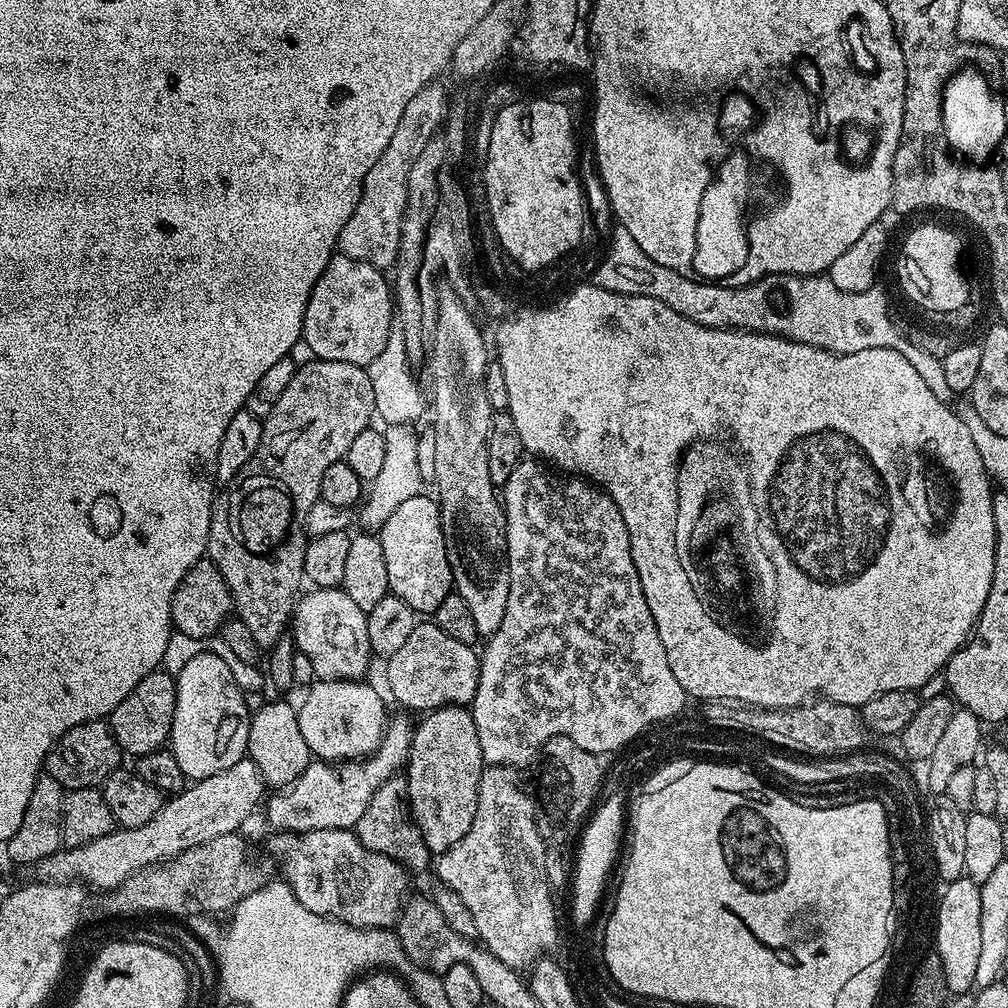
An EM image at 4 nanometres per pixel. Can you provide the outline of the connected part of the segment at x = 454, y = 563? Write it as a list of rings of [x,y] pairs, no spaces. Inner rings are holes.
[[[444,288],[436,300],[436,329],[430,332],[430,360],[432,356],[432,392],[430,388],[430,412],[436,415],[435,433],[435,467],[434,486],[440,491],[438,503],[440,517],[446,538],[446,550],[452,567],[452,583],[454,591],[466,598],[466,606],[470,606],[470,615],[474,618],[477,637],[493,636],[502,626],[502,617],[506,614],[506,598],[508,597],[508,581],[500,578],[493,584],[479,584],[474,573],[468,569],[468,560],[464,557],[464,548],[460,545],[460,536],[456,527],[465,520],[476,527],[480,540],[492,552],[503,553],[507,549],[506,518],[501,501],[498,499],[498,488],[490,482],[490,466],[486,466],[486,446],[492,425],[493,406],[484,389],[486,370],[490,363],[490,344],[484,341],[476,320],[464,300],[452,288]]]

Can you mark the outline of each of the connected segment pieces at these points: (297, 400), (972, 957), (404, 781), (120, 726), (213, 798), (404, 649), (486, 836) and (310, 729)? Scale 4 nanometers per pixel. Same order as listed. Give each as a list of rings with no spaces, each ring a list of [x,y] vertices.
[[[319,358],[309,359],[309,364],[301,363],[296,369],[296,373],[290,380],[290,384],[283,390],[281,396],[273,404],[270,414],[262,420],[264,433],[262,434],[262,442],[258,446],[258,450],[254,454],[254,458],[250,458],[250,462],[246,462],[246,466],[242,466],[242,470],[230,483],[223,489],[224,492],[215,497],[212,506],[212,521],[210,522],[210,534],[208,535],[208,551],[207,559],[214,562],[214,566],[218,566],[218,570],[222,570],[222,578],[226,578],[226,586],[232,595],[232,606],[235,615],[245,624],[250,634],[254,636],[257,646],[261,650],[270,650],[278,643],[281,636],[285,635],[286,629],[289,627],[292,619],[292,613],[296,607],[298,597],[301,595],[302,587],[305,583],[304,578],[304,559],[306,558],[306,546],[310,539],[306,525],[308,522],[308,512],[314,506],[314,502],[320,499],[320,483],[322,482],[322,474],[326,474],[326,469],[334,466],[334,462],[338,462],[344,458],[346,450],[350,450],[350,445],[354,443],[354,437],[362,434],[362,430],[366,430],[373,423],[376,416],[376,407],[374,406],[374,386],[370,386],[370,374],[367,367],[351,364],[350,362],[334,362],[333,360],[321,360]]]
[[[967,878],[947,881],[944,893],[938,896],[935,906],[936,922],[936,948],[941,958],[942,970],[946,976],[946,986],[952,996],[967,996],[976,988],[974,973],[978,970],[978,957],[982,937],[982,898],[980,897],[980,885]]]
[[[407,775],[391,776],[386,782],[382,782],[382,786],[378,786],[378,790],[374,790],[374,798],[366,802],[366,811],[362,818],[358,818],[354,831],[362,846],[378,854],[386,854],[386,858],[398,862],[409,873],[424,872],[427,868],[429,871],[433,863],[434,854],[426,846],[426,838],[422,838],[415,820],[412,819]]]
[[[157,670],[146,674],[122,702],[113,710],[110,727],[118,742],[121,753],[139,758],[163,749],[169,743],[174,722],[174,702],[176,701],[176,677],[166,671]]]
[[[245,758],[230,766],[230,770],[222,770],[218,774],[210,774],[210,778],[189,783],[184,791],[165,799],[164,805],[154,814],[154,818],[150,818],[150,822],[146,822],[146,826],[117,827],[116,831],[77,848],[61,847],[60,851],[36,863],[35,879],[50,884],[83,882],[88,886],[93,884],[96,888],[115,890],[140,868],[168,860],[182,854],[182,850],[210,842],[210,838],[239,833],[244,819],[255,810],[260,795],[262,800],[265,792],[266,781],[260,776],[258,766],[251,758]]]
[[[417,622],[414,631],[410,633],[410,639],[393,656],[387,657],[386,664],[388,688],[392,691],[393,698],[404,708],[431,710],[449,706],[468,706],[478,690],[480,656],[477,649],[466,642],[458,642],[458,638],[450,638],[450,634],[446,634],[446,630],[442,630],[435,622]]]
[[[488,766],[480,773],[480,785],[478,786],[478,810],[474,810],[474,822],[470,822],[470,830],[466,830],[466,838],[462,842],[455,844],[449,852],[439,853],[434,864],[434,872],[438,875],[439,883],[445,884],[462,902],[466,902],[466,907],[470,909],[470,914],[474,914],[474,926],[478,926],[478,937],[482,941],[483,947],[489,952],[493,952],[506,966],[517,970],[527,969],[536,963],[537,960],[547,957],[548,952],[556,944],[556,908],[552,905],[552,888],[548,885],[548,856],[544,853],[546,841],[540,836],[540,831],[536,825],[537,809],[534,807],[534,800],[527,791],[524,792],[516,785],[516,780],[511,776],[509,769],[504,766]]]
[[[317,679],[307,689],[308,697],[298,708],[300,738],[306,742],[309,753],[317,760],[347,762],[363,760],[375,752],[384,737],[384,700],[371,688],[358,680]]]

